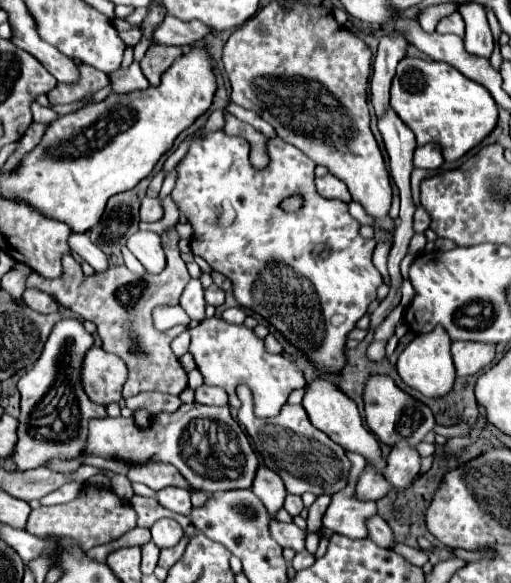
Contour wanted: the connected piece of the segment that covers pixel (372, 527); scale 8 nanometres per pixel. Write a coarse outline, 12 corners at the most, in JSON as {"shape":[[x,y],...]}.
{"shape":[[382,517],[366,525],[370,539],[384,549],[394,549],[394,531]]}

